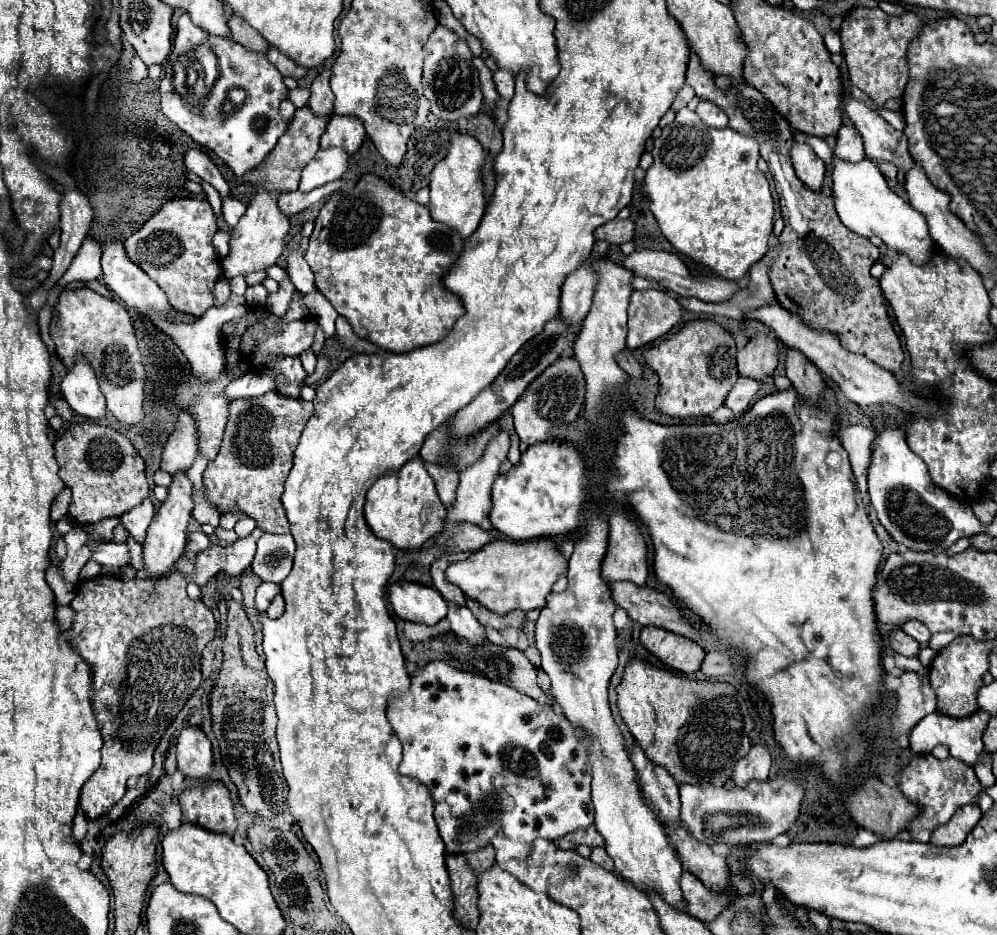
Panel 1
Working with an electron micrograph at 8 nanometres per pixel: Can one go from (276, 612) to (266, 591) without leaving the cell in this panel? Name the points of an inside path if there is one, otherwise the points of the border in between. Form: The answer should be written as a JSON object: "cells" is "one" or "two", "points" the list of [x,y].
{"cells":"two","points":[[266,613],[268,611],[268,608],[270,607],[270,604],[272,603],[272,600],[279,593],[281,593]]}

